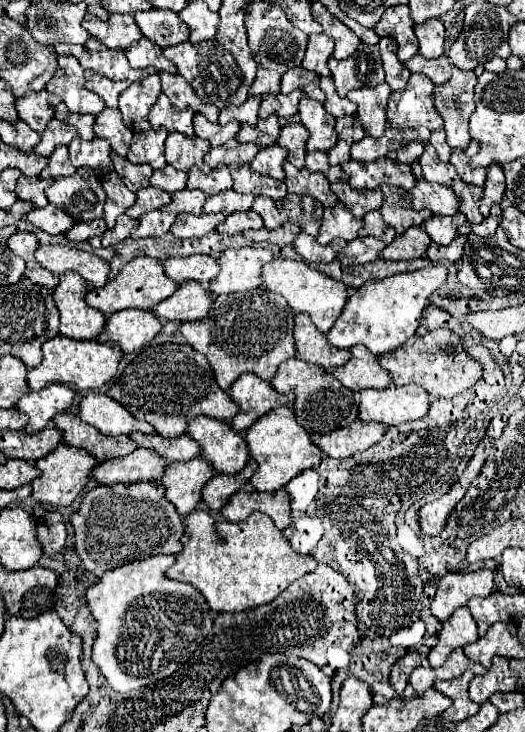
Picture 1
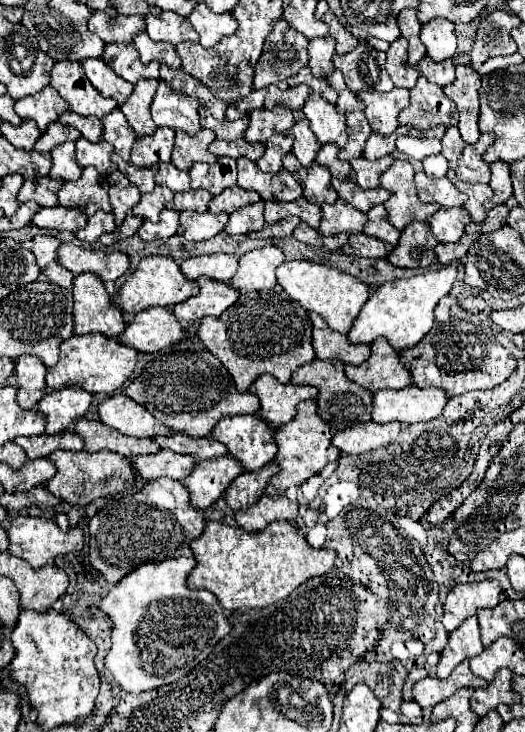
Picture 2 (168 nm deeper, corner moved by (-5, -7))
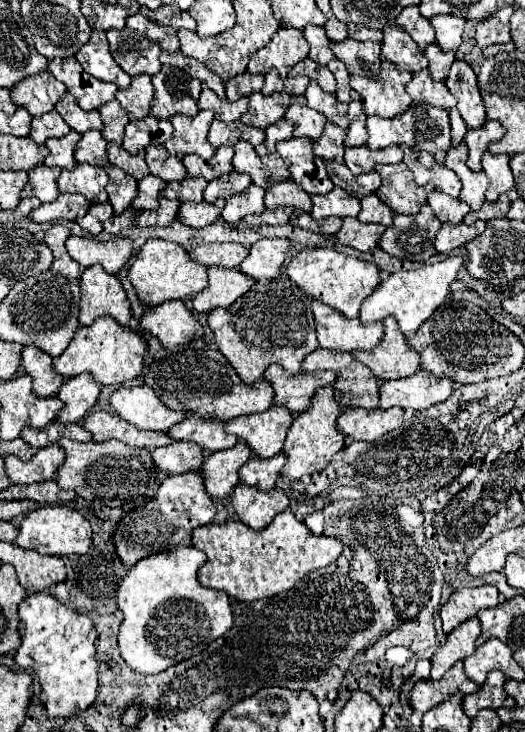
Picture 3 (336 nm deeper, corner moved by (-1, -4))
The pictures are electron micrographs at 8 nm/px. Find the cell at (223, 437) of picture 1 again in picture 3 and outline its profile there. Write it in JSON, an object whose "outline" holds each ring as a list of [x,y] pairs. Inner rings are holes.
{"outline":[[[270,407],[262,413],[242,415],[224,423],[224,431],[244,441],[256,457],[268,459],[282,451],[292,413],[284,407]]]}

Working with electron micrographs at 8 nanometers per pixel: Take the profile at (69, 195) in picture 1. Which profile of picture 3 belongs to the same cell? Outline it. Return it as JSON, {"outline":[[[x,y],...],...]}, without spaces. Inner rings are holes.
{"outline":[[[78,163],[72,171],[62,171],[58,177],[60,193],[82,193],[90,203],[106,203],[108,195],[104,185],[108,183],[108,175],[102,167]]]}

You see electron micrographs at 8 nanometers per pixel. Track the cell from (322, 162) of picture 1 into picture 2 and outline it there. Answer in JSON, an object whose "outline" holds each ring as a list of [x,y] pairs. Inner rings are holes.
{"outline":[[[322,144],[322,148],[318,150],[318,156],[316,156],[316,162],[324,164],[324,166],[332,166],[334,162],[338,162],[338,150],[340,150],[338,144]]]}

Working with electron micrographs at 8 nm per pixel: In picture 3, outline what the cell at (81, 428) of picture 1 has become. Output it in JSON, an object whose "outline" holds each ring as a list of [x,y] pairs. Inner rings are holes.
{"outline":[[[94,411],[86,415],[82,425],[92,433],[92,441],[96,443],[116,439],[116,441],[122,441],[124,445],[146,447],[146,449],[156,449],[156,447],[164,447],[172,443],[172,439],[166,437],[166,433],[140,431],[134,425],[122,421],[116,413],[108,413],[108,411]]]}

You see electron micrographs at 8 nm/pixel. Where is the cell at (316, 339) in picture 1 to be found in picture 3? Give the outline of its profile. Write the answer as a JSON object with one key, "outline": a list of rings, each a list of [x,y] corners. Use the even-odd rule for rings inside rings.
{"outline":[[[312,301],[312,311],[320,347],[352,353],[358,349],[374,349],[382,339],[382,323],[362,325],[358,319],[346,319],[320,301]]]}

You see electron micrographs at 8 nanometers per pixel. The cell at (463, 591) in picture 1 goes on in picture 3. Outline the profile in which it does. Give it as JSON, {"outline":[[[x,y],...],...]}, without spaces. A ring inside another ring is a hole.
{"outline":[[[480,585],[472,589],[456,589],[440,611],[444,633],[454,631],[466,619],[476,617],[480,609],[498,605],[498,589],[494,585]]]}

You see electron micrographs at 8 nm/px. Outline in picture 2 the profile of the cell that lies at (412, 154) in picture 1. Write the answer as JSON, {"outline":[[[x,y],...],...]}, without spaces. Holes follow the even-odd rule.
{"outline":[[[410,160],[410,164],[414,166],[414,172],[416,172],[416,190],[418,190],[418,196],[422,202],[438,202],[440,206],[464,206],[466,202],[466,196],[456,190],[456,186],[448,180],[448,178],[428,178],[424,168],[422,168],[422,162],[418,160]]]}

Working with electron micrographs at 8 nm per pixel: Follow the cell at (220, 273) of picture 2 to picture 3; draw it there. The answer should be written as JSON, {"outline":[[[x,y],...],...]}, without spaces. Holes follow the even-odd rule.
{"outline":[[[210,243],[210,245],[198,245],[188,251],[192,261],[198,261],[206,267],[238,267],[246,255],[248,249],[242,247],[240,243]]]}

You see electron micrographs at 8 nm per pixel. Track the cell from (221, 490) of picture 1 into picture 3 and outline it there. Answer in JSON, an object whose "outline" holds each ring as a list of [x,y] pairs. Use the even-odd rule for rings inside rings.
{"outline":[[[278,453],[278,455],[270,457],[270,459],[252,457],[246,465],[240,467],[238,479],[244,485],[256,487],[260,491],[270,491],[276,485],[276,479],[278,479],[280,469],[284,467],[284,463],[286,463],[286,455],[284,453]]]}

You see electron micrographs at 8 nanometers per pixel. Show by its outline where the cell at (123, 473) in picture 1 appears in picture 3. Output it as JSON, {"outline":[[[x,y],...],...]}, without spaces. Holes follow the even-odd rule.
{"outline":[[[174,441],[166,447],[150,451],[156,469],[168,475],[180,475],[186,471],[198,471],[204,461],[204,451],[196,443]]]}

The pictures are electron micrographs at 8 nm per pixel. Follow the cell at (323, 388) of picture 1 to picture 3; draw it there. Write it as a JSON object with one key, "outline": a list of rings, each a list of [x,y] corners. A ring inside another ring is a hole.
{"outline":[[[316,349],[314,353],[310,353],[310,357],[304,359],[302,363],[302,371],[310,373],[310,371],[334,371],[338,377],[334,381],[334,397],[340,403],[342,409],[378,409],[378,387],[380,381],[370,373],[370,369],[366,369],[366,365],[358,363],[352,353],[342,353],[342,351],[330,351],[330,349]]]}

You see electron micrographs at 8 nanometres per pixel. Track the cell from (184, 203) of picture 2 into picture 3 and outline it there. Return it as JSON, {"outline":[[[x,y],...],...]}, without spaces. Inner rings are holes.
{"outline":[[[186,177],[184,181],[168,183],[166,189],[162,191],[162,197],[174,199],[174,201],[180,201],[180,203],[184,203],[184,201],[200,203],[206,185],[208,185],[208,181],[202,179],[202,177]]]}

